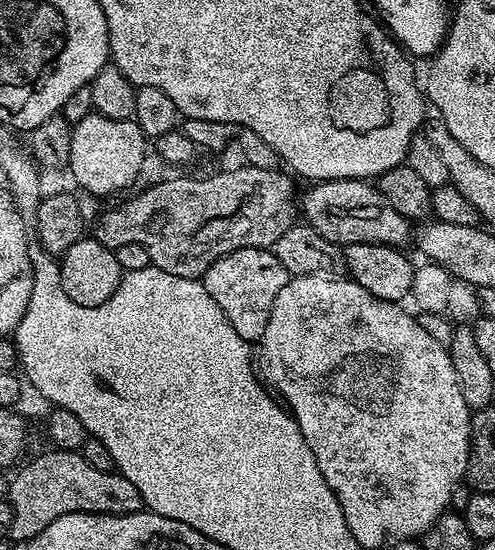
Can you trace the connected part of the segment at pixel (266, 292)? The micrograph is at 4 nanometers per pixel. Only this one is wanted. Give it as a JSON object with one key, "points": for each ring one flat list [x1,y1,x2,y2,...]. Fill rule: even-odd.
{"points":[[240,248,231,254,221,256,205,272,203,283,207,294,215,298,219,310,227,314,227,322,235,326,235,334,250,342,260,341,267,330,271,306,290,280,290,274,267,248]]}

